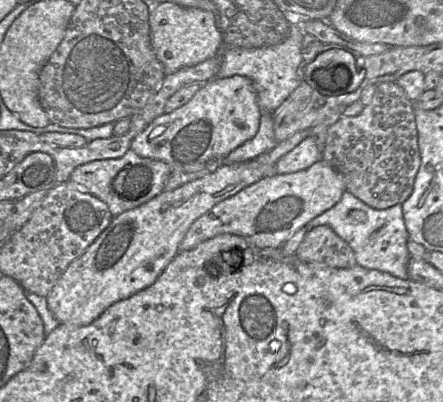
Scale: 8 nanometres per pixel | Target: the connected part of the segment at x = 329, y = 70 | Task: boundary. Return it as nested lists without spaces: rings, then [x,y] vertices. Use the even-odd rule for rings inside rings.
[[[342,49],[319,54],[303,71],[303,80],[324,96],[339,96],[355,91],[365,78],[365,69],[357,66],[355,57]]]

